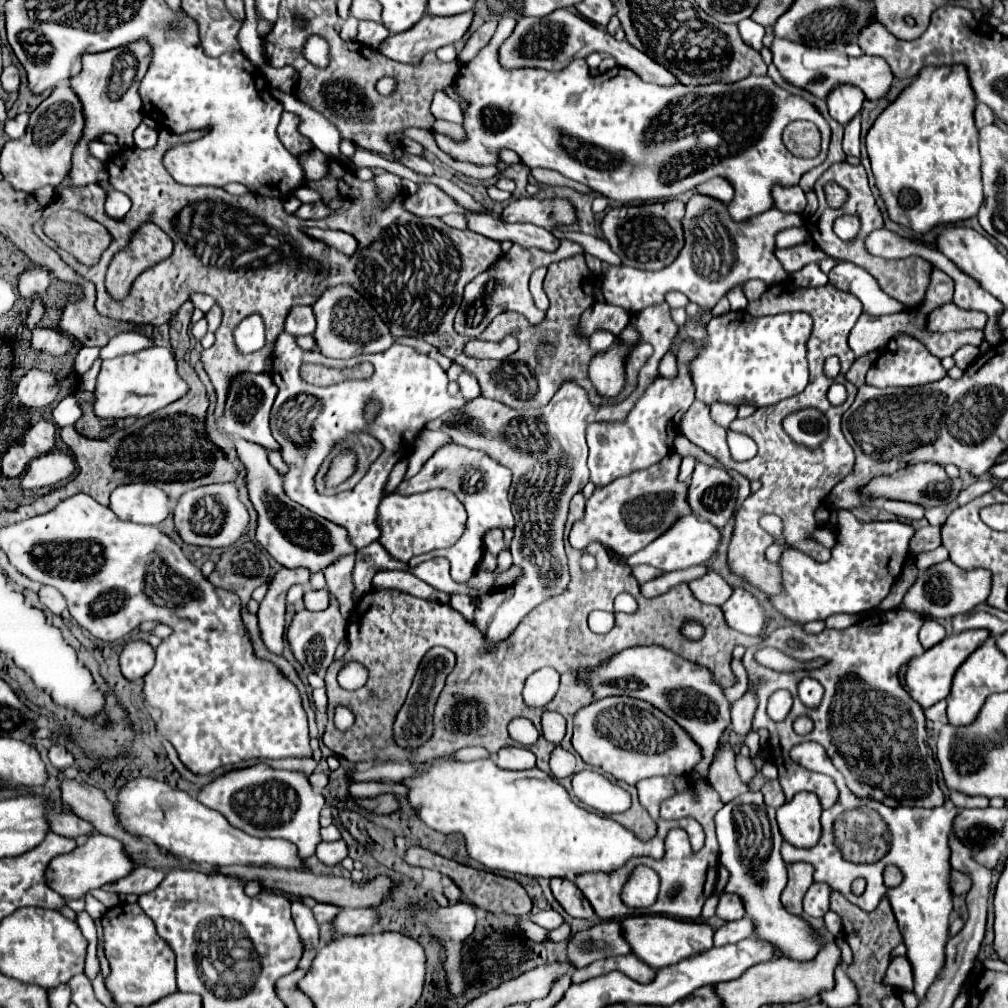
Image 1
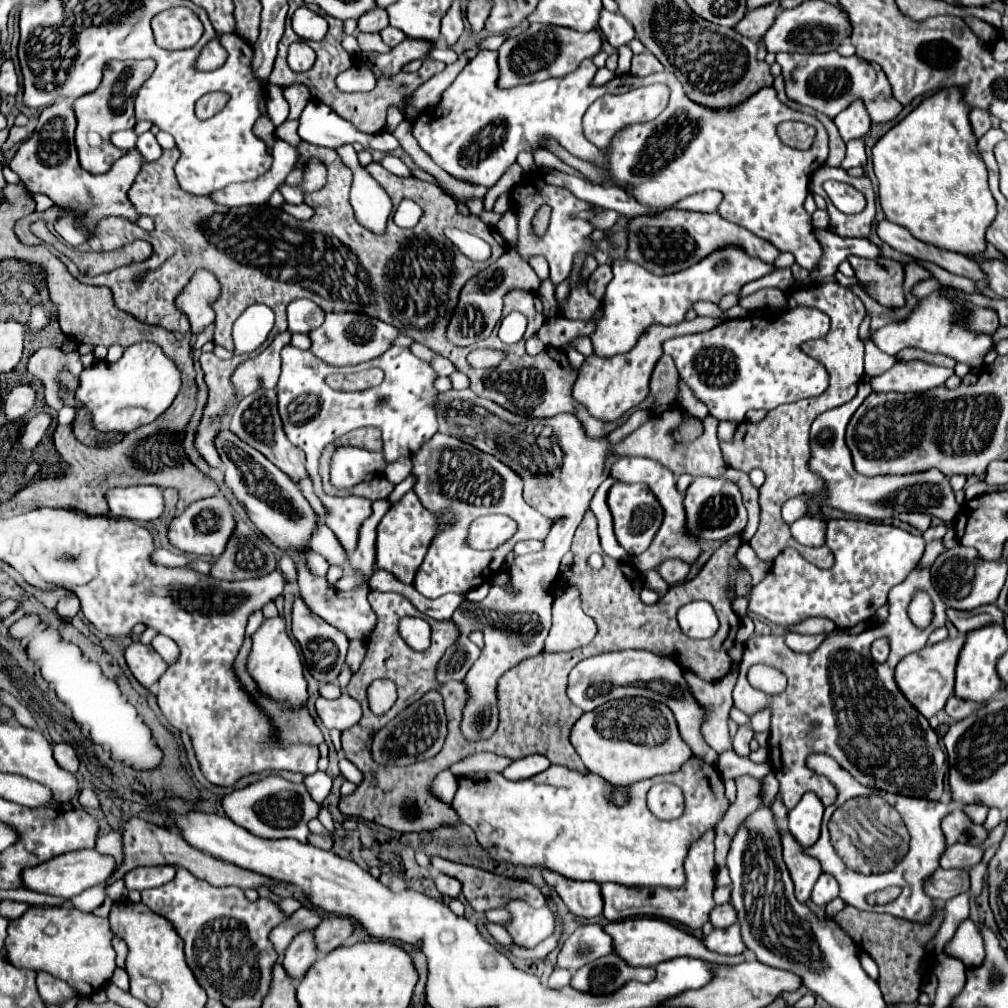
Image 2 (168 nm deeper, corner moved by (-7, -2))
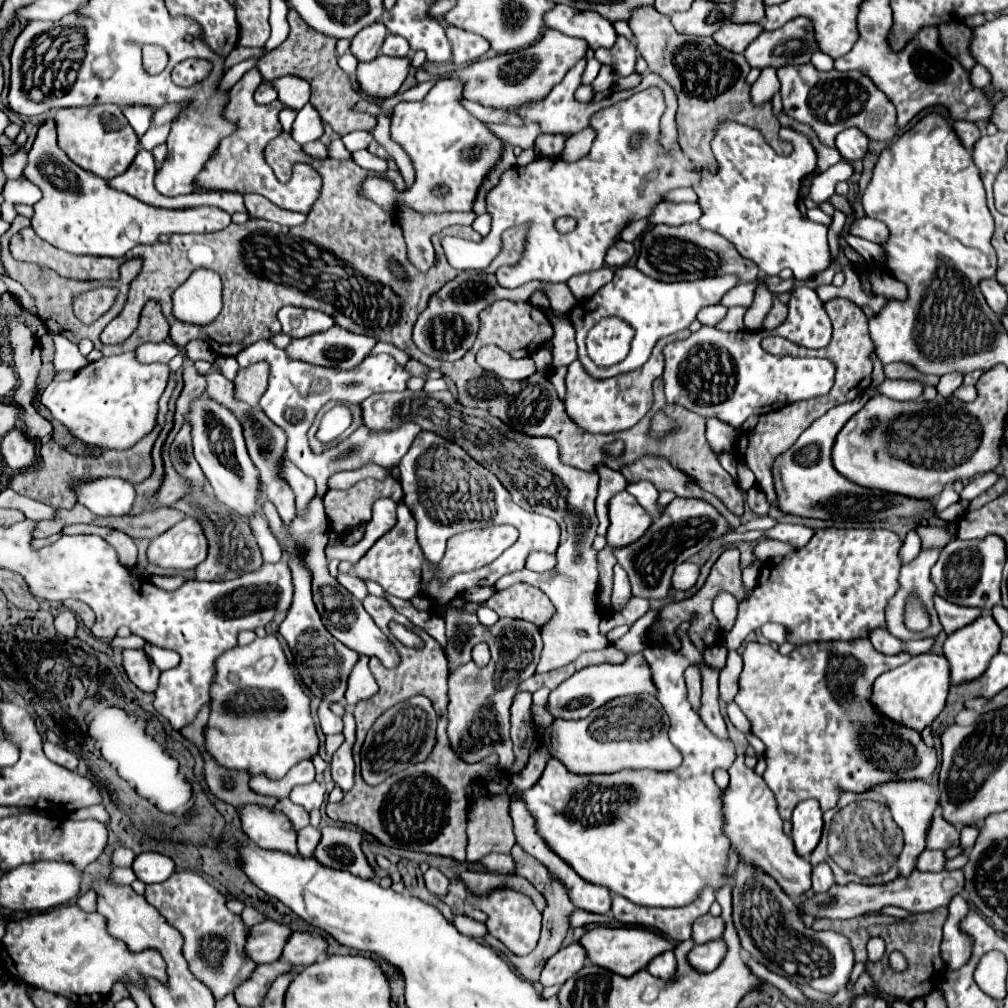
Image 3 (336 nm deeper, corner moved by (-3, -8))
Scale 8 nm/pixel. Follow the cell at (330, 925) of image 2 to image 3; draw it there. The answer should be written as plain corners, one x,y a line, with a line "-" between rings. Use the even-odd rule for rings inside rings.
293,932
289,942
283,948
283,960
289,960
291,964
315,964
321,960
327,952
329,944
321,934
311,932

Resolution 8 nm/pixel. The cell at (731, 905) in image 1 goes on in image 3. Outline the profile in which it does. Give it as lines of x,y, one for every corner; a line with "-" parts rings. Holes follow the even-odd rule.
705,914
693,924
693,940
695,944
705,944
711,940
719,940
725,932
725,920
721,916

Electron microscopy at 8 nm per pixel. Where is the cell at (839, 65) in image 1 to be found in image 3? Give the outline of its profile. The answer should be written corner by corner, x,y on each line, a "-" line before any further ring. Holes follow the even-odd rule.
811,62
803,64
803,66
781,66
777,68
777,78
781,82
781,98
783,98
783,112
799,122
809,124
821,138
823,144
835,144
835,136
845,130
845,128
859,128
863,130
869,140
889,140
897,134
899,126
895,122
895,108
889,102
889,98
873,84
873,80
869,80
869,76
865,76
859,70
849,70
849,72
839,72
839,70
829,70
829,72
821,72
817,70

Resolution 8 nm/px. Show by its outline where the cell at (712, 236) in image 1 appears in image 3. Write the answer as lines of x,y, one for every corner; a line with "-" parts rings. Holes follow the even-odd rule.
621,266
615,270
615,276
609,284
605,284
591,300
585,302
577,302
569,312
569,320
577,332
577,346
579,346
579,360
585,366
585,370
593,376
593,378
611,378
623,372
631,372
633,366
643,366
649,356
651,350
655,346
657,340
661,340
663,336
675,334
679,330
689,328
689,324
695,320
697,312
703,306
711,306
711,304
719,304
719,300
723,298
723,294
727,294
731,288
735,288
739,284
737,276
731,274
723,274
723,276
707,276
701,280
689,280
689,282
659,282
653,280
649,276
645,276
643,272
639,272
635,266
-
601,318
619,318
623,322
627,322
635,334
631,340
631,350
629,356
619,362
613,364
609,368
599,368
597,364
593,364
593,360
589,360
587,350
585,350
585,336
587,332
601,320

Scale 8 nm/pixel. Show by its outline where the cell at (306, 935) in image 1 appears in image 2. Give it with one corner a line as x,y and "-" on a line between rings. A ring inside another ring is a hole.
307,930
297,934
289,944
283,958
283,968
285,972
291,974
295,982
299,982
299,978
305,976
305,972
311,968
315,960
317,960
317,948
313,944
313,934

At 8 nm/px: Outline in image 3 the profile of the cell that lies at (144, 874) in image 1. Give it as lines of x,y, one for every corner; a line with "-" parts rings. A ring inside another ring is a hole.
155,852
139,854
133,862
135,876
145,884
161,884
175,872
175,864
171,858

